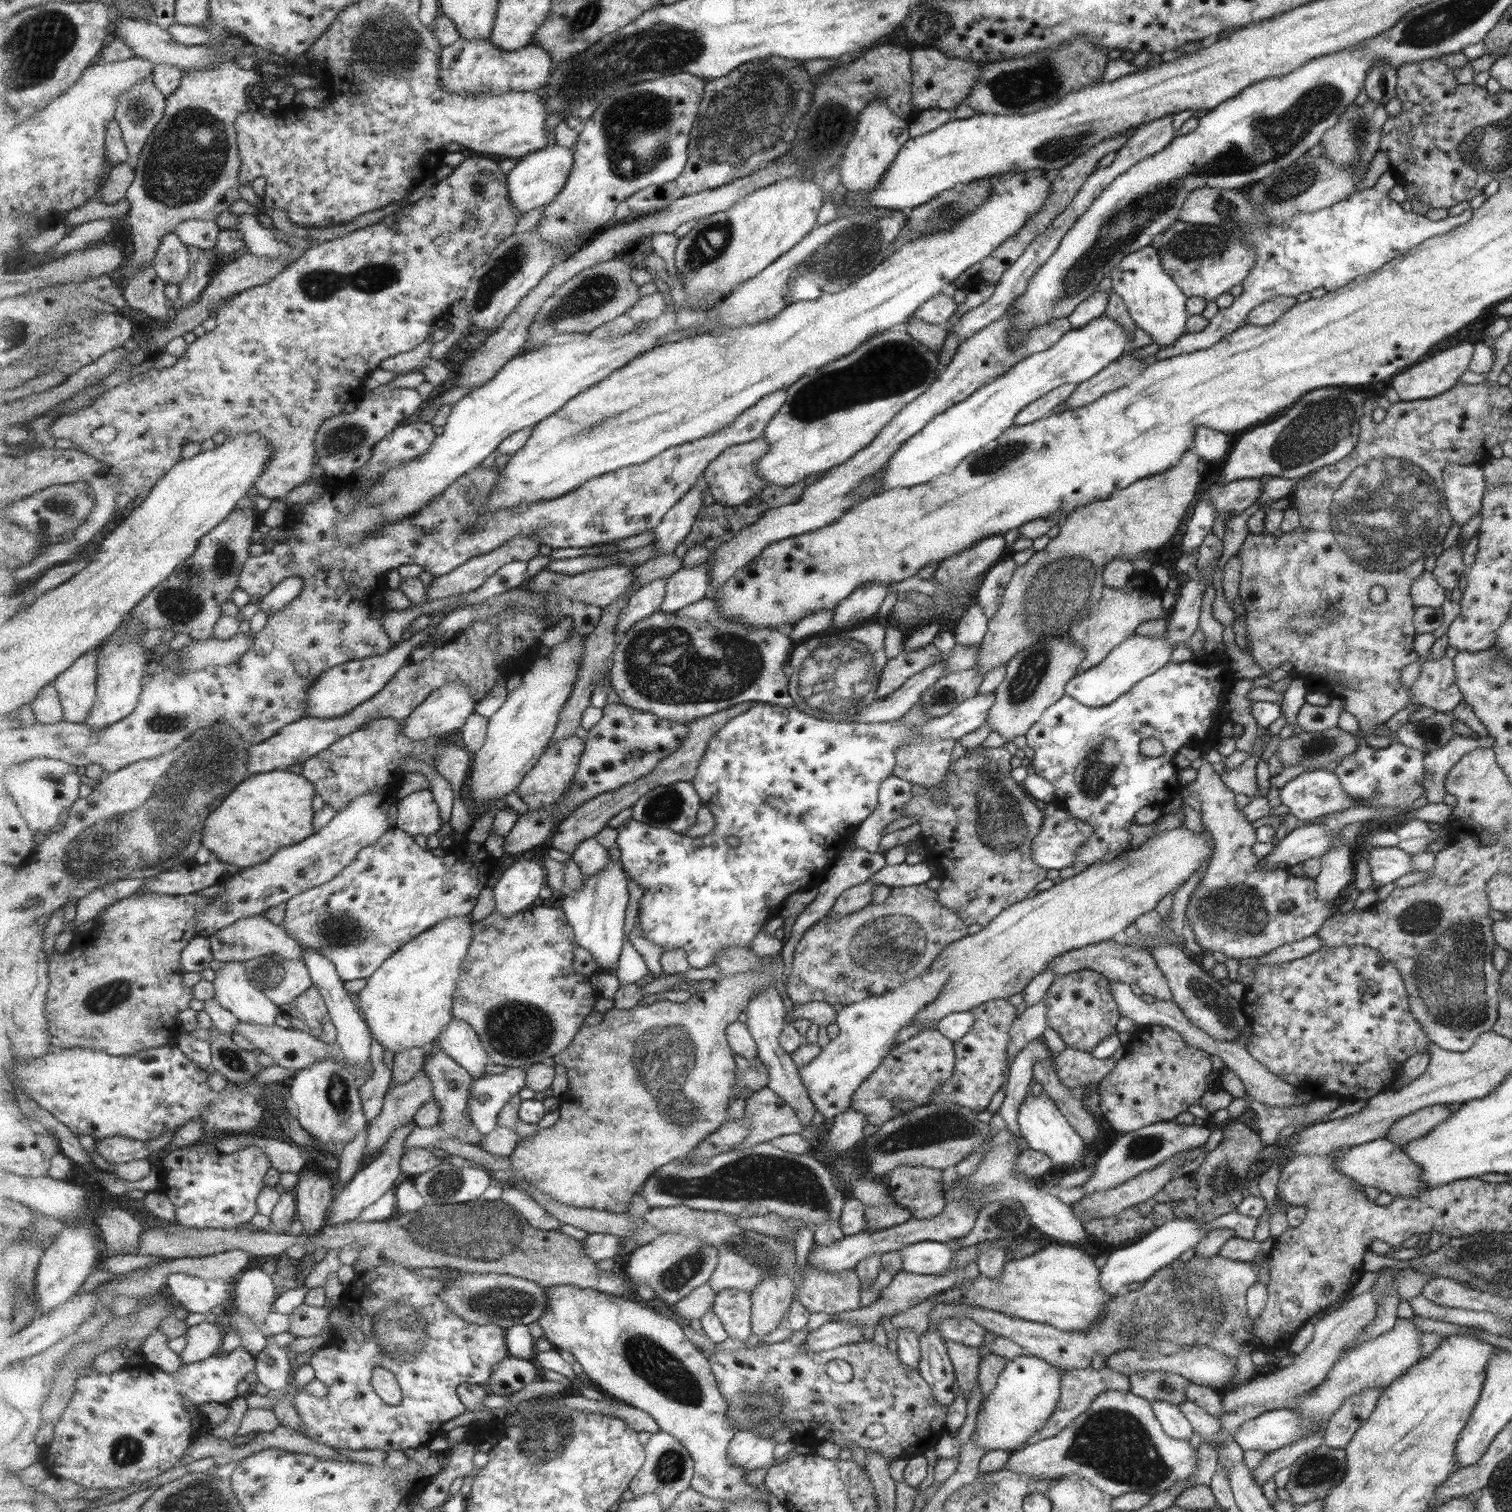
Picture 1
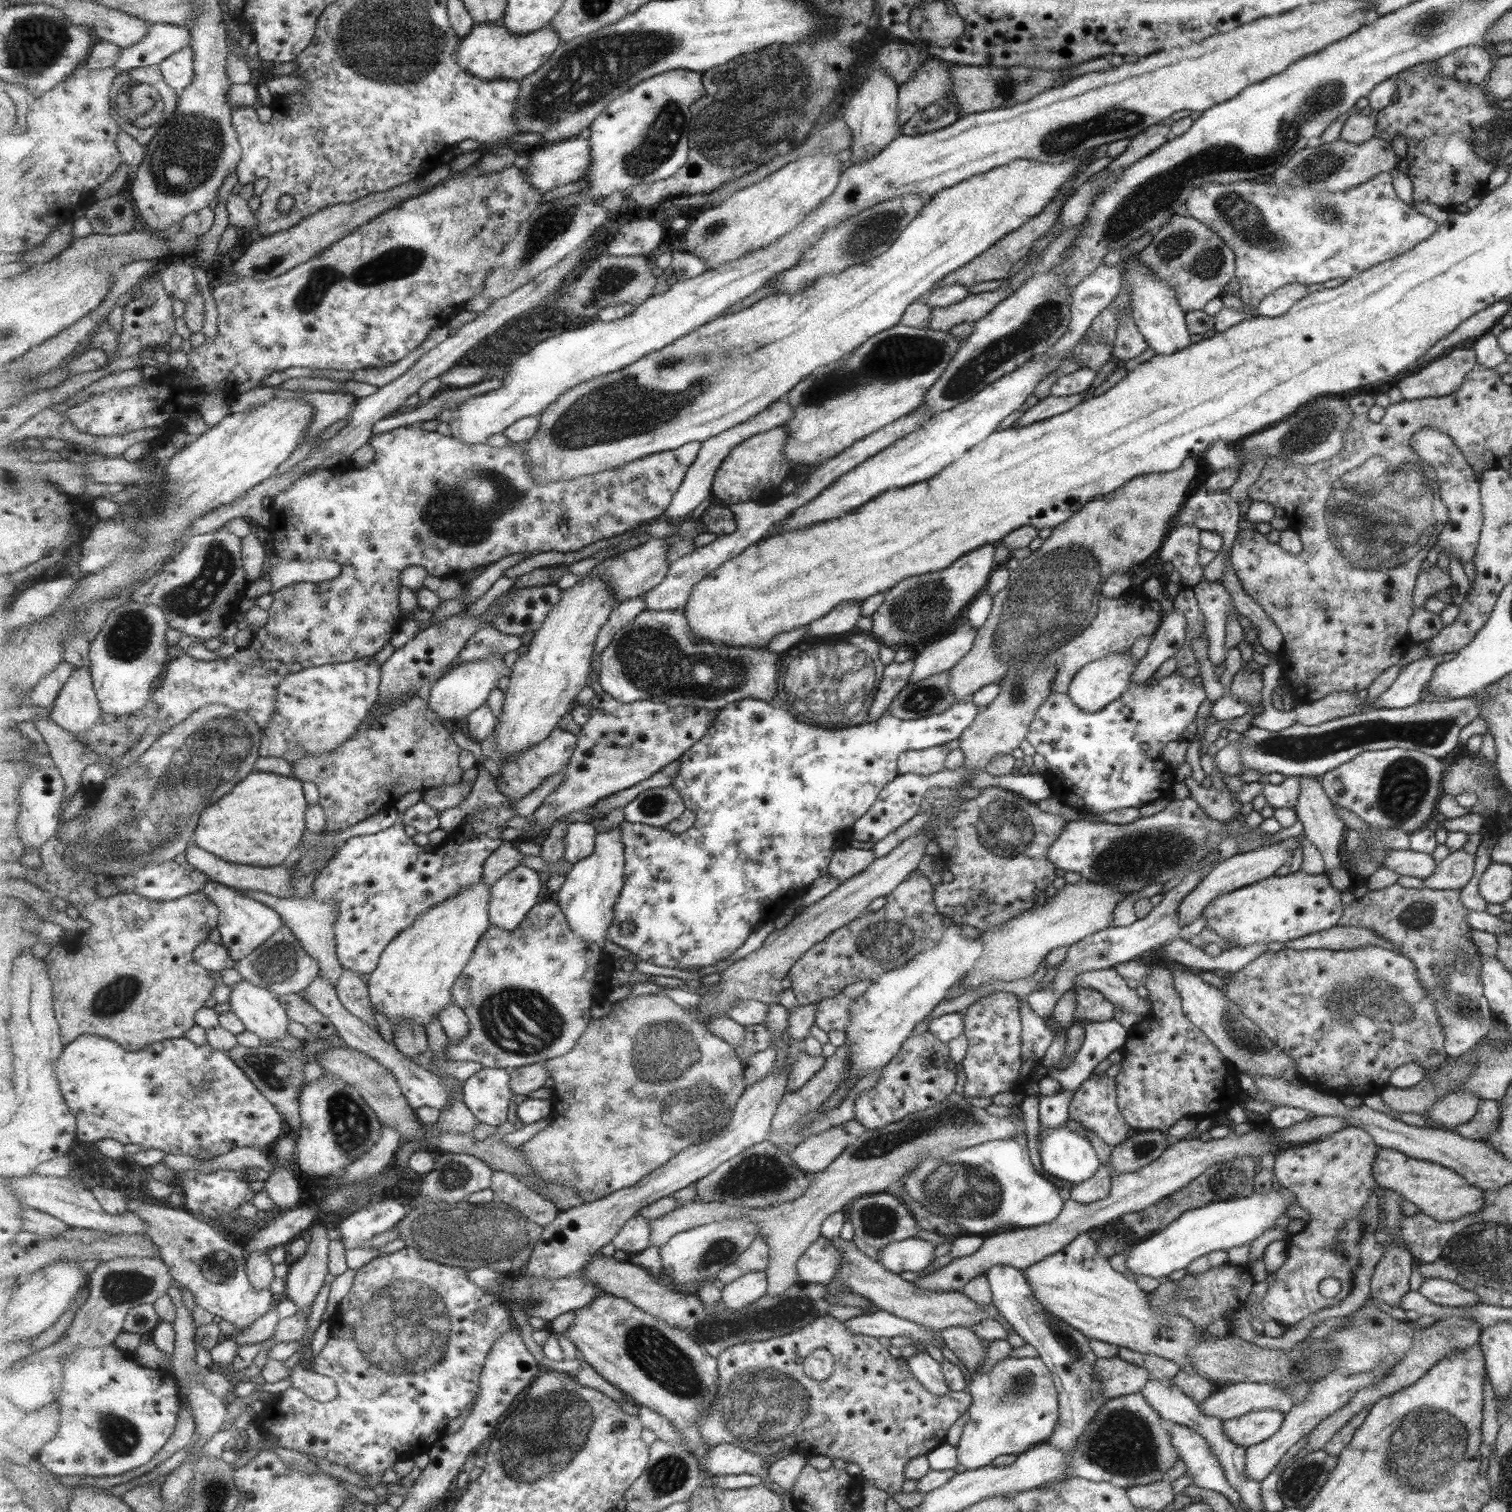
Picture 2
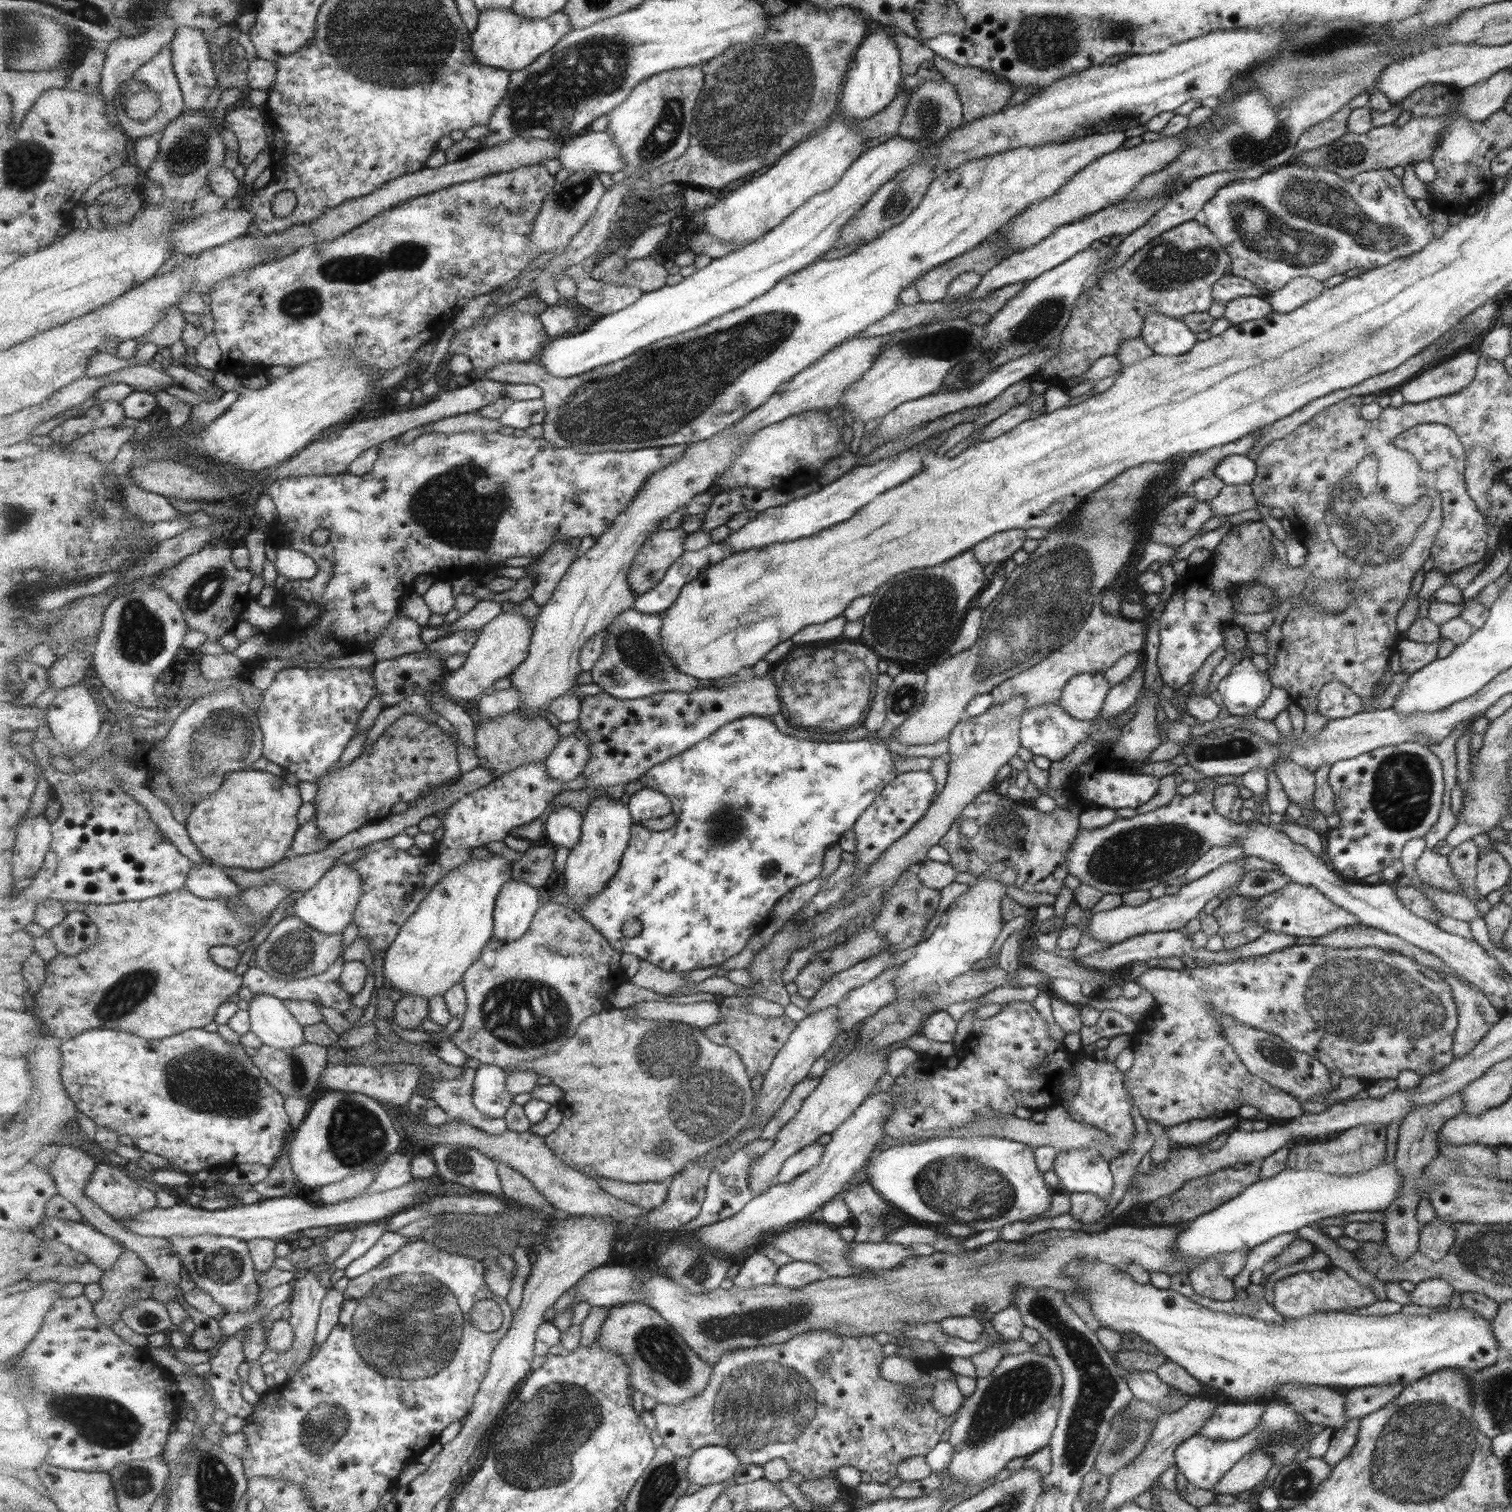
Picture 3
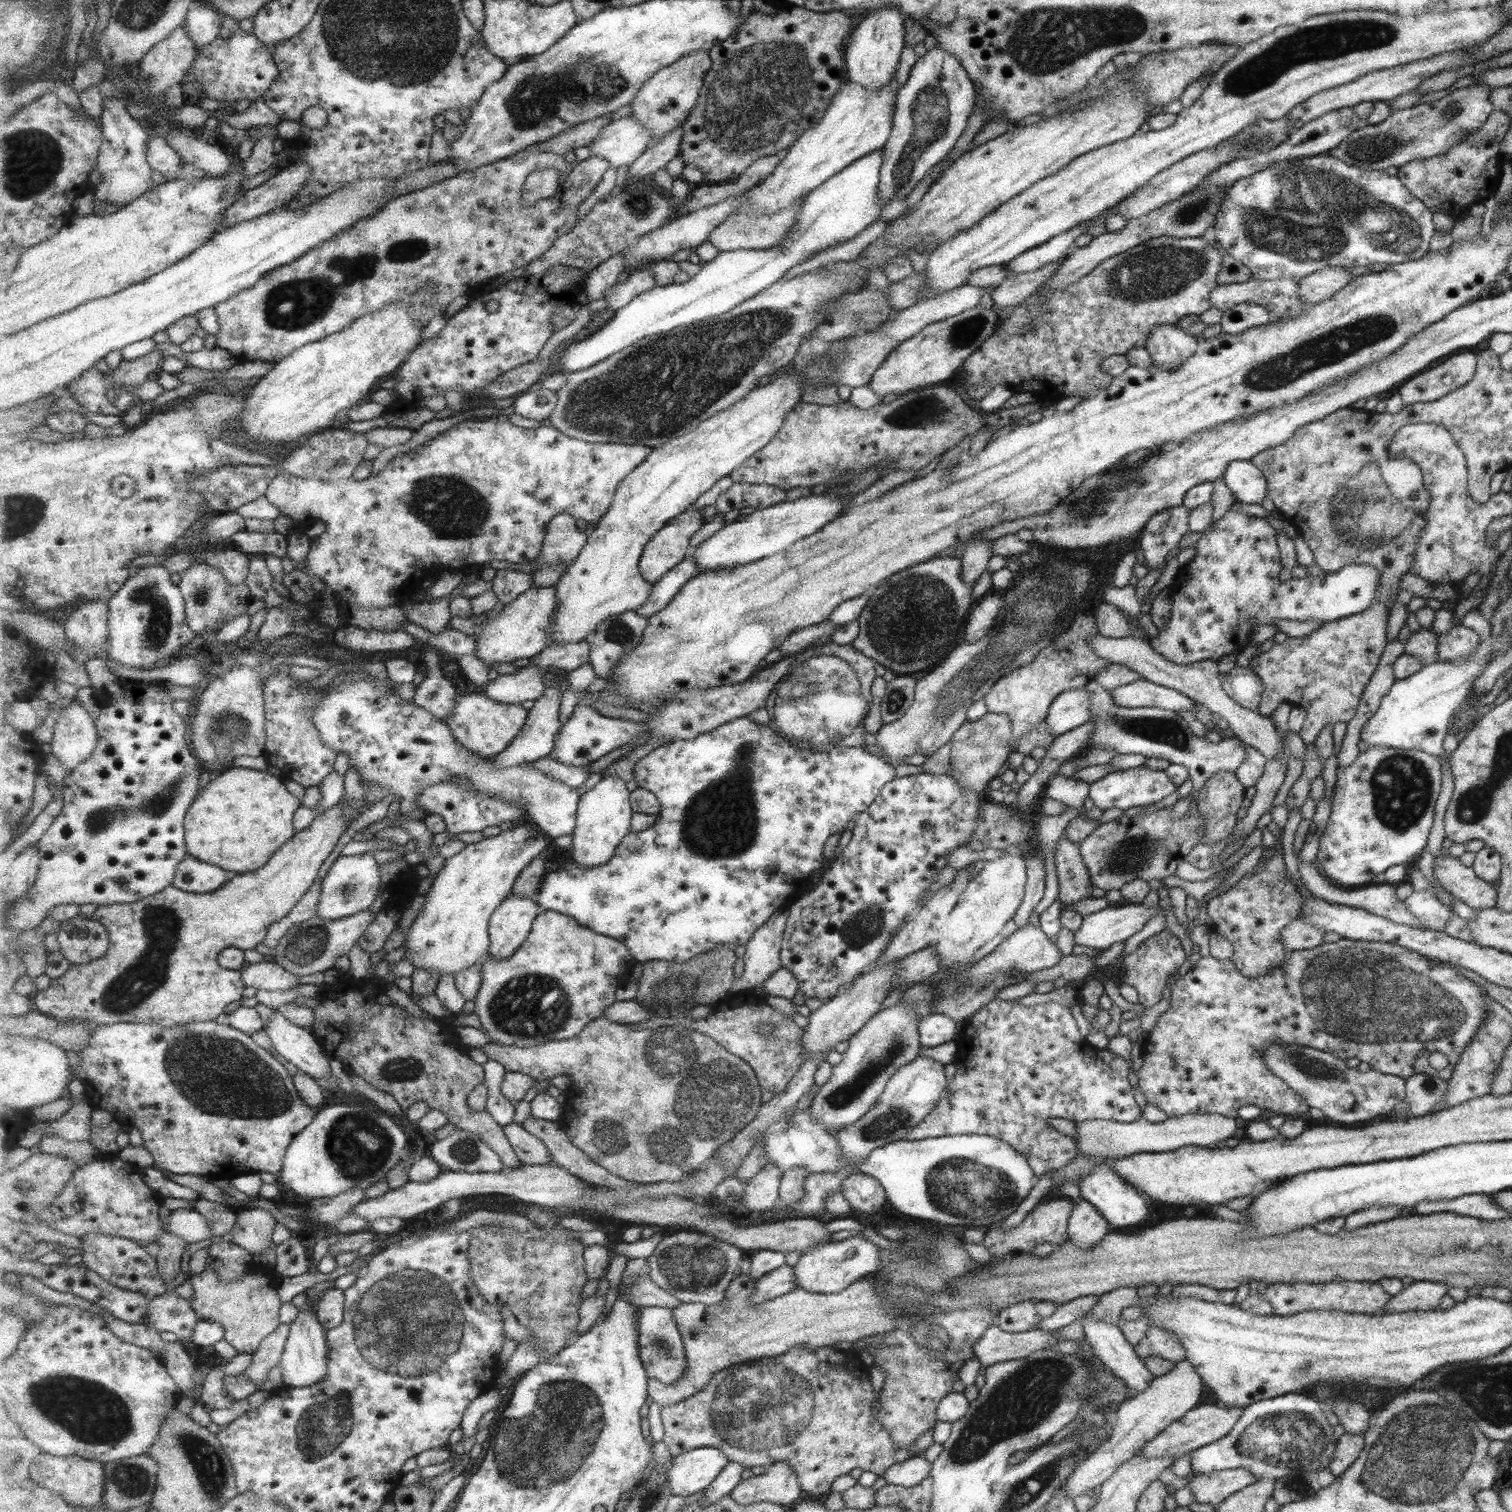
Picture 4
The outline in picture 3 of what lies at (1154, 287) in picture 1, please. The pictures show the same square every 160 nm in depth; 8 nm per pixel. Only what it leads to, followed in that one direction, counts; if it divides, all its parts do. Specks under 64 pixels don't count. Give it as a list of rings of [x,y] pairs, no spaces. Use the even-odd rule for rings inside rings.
[[[1155,311],[1144,316],[1139,339],[1155,354],[1166,357],[1188,353],[1197,341],[1194,332],[1188,329],[1181,318]]]

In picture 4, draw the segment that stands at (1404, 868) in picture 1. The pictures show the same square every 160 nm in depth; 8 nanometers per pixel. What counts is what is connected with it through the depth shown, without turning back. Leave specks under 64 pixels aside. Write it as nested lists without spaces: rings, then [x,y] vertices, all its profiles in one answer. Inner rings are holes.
[[[1444,854],[1434,858],[1433,876],[1445,892],[1473,910],[1491,908],[1495,904],[1496,890],[1491,882],[1477,878],[1472,868],[1463,866],[1458,858]]]

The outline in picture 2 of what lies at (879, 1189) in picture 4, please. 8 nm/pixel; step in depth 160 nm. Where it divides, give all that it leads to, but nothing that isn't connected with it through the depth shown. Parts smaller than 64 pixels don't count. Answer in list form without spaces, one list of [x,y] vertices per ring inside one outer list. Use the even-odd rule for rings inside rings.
[[[878,1193],[855,1199],[844,1211],[854,1228],[852,1243],[863,1254],[877,1261],[878,1252],[890,1242],[916,1236],[918,1227],[908,1210],[895,1198],[894,1194]]]

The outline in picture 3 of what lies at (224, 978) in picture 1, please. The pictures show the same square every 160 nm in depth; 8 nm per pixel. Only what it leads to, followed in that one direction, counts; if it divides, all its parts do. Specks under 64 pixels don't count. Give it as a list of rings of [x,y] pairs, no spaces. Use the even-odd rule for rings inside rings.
[[[257,993],[248,1006],[251,1031],[263,1045],[286,1052],[305,1044],[303,1025],[293,1016],[280,998]]]

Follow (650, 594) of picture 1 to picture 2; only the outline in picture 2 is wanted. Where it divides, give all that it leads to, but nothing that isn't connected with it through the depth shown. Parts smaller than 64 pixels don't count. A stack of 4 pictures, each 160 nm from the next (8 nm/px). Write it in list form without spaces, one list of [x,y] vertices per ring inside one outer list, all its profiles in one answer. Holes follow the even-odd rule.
[[[631,598],[629,601],[622,602],[609,618],[605,627],[601,630],[597,638],[593,658],[602,655],[603,652],[613,643],[614,636],[621,630],[625,629],[627,625],[633,623],[641,613],[648,609],[647,601],[645,598]]]

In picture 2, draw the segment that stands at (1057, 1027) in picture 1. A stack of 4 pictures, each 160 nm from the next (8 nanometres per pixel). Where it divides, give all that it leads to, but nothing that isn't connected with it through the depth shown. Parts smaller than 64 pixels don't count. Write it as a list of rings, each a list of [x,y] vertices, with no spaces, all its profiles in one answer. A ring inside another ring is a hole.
[[[1072,985],[1072,989],[1075,993],[1072,1024],[1084,1028],[1089,1022],[1105,1022],[1112,1019],[1114,1007],[1100,991],[1081,985]]]

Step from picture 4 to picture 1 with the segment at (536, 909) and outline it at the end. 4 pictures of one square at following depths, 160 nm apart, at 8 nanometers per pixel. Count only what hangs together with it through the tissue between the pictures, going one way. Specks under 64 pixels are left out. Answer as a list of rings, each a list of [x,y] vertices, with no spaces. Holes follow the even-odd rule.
[[[521,860],[505,870],[495,884],[497,911],[506,917],[536,906],[547,871],[537,860]]]

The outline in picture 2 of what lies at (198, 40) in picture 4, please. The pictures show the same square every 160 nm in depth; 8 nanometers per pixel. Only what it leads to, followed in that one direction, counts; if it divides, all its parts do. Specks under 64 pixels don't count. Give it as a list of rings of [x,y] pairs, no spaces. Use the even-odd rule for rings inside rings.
[[[188,46],[160,63],[165,82],[181,94],[194,79],[192,46]]]

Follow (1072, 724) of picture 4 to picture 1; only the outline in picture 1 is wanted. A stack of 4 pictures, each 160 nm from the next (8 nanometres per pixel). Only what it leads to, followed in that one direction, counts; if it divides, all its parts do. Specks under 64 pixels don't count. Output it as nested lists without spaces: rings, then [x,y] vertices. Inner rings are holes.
[[[1165,633],[1159,638],[1137,636],[1127,638],[1097,666],[1077,673],[1064,686],[1064,694],[1083,703],[1086,707],[1100,707],[1113,702],[1119,695],[1125,694],[1136,682],[1165,667],[1170,660],[1173,646],[1165,642]]]

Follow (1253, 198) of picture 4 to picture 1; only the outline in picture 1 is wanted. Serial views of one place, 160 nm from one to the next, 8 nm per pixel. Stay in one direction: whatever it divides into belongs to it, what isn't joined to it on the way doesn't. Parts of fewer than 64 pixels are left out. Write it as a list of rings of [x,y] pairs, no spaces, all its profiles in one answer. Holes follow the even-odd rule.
[[[1388,170],[1381,174],[1372,188],[1354,191],[1347,198],[1336,202],[1327,208],[1317,212],[1296,212],[1292,218],[1284,220],[1281,224],[1270,224],[1266,222],[1260,208],[1254,208],[1248,203],[1245,190],[1242,189],[1218,189],[1201,188],[1192,190],[1184,200],[1180,208],[1179,219],[1195,225],[1230,226],[1239,232],[1239,240],[1256,255],[1253,268],[1242,282],[1241,293],[1234,297],[1229,307],[1218,310],[1214,317],[1208,321],[1208,325],[1197,333],[1184,332],[1173,344],[1160,347],[1154,354],[1158,360],[1179,356],[1180,354],[1191,354],[1197,350],[1207,350],[1214,344],[1218,344],[1229,334],[1236,332],[1244,324],[1244,318],[1252,309],[1263,305],[1265,301],[1272,300],[1277,296],[1297,296],[1302,292],[1309,292],[1316,288],[1322,288],[1325,292],[1333,292],[1349,285],[1354,278],[1373,273],[1381,266],[1401,257],[1415,249],[1429,238],[1439,237],[1447,234],[1450,230],[1460,224],[1465,224],[1473,214],[1473,205],[1466,208],[1461,214],[1448,216],[1445,219],[1431,222],[1427,216],[1421,216],[1411,211],[1403,212],[1397,202],[1385,198],[1385,194],[1395,186],[1395,180]]]

